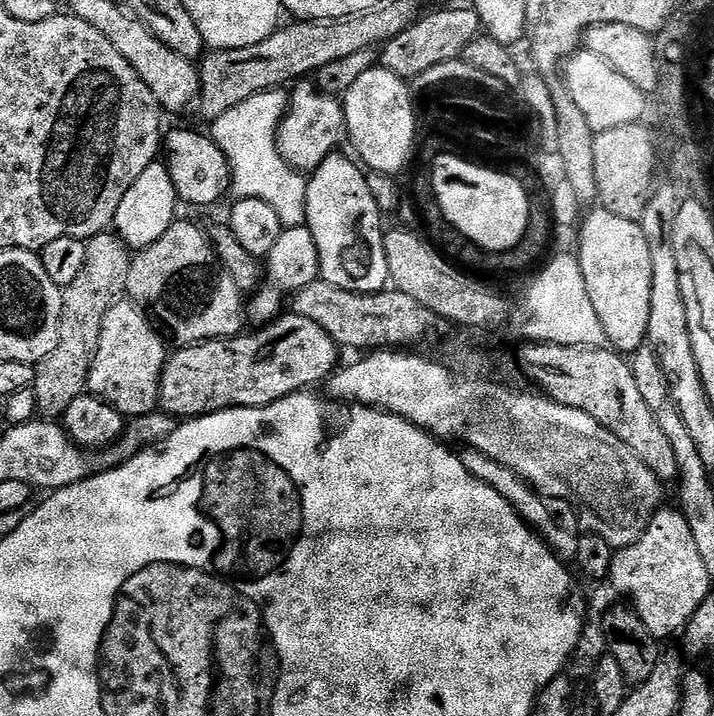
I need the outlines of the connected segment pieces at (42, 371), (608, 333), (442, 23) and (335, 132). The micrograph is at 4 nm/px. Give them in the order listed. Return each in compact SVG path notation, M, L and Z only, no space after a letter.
M115 231L99 232L86 243L86 263L78 278L63 289L62 322L58 334L58 346L46 354L36 365L36 381L32 389L36 394L36 410L44 418L63 417L74 398L88 392L90 366L98 350L98 338L102 335L102 318L106 310L114 306L128 291L133 249Z
M603 206L592 209L593 212L583 217L578 228L582 278L586 278L586 290L602 322L607 343L621 354L631 354L645 347L648 338L650 284L654 282L650 245L637 221L622 218Z
M440 8L437 12L421 15L402 34L390 38L382 46L378 60L383 67L398 74L406 82L418 78L418 74L426 74L430 66L438 66L442 62L459 60L464 55L464 48L474 37L481 35L480 15L475 8Z
M304 78L291 89L288 111L279 121L280 129L276 135L278 148L283 158L301 174L315 173L318 166L330 155L346 136L344 126L344 106L335 95L318 90L311 79Z

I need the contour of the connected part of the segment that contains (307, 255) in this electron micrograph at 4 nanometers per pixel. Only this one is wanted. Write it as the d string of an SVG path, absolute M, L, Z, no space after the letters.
M308 227L285 228L283 234L274 242L274 250L266 257L266 283L251 293L246 304L246 316L253 325L271 324L286 308L284 295L295 294L300 288L318 279L322 272L322 258L318 254L316 234Z

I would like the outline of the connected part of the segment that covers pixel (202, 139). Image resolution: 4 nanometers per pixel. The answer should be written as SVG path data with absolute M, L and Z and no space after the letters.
M176 128L167 133L162 144L163 151L168 152L166 163L168 173L174 182L176 195L188 204L197 204L204 208L207 204L216 204L232 187L232 167L228 164L226 154L216 145L211 135L195 132L192 128Z

